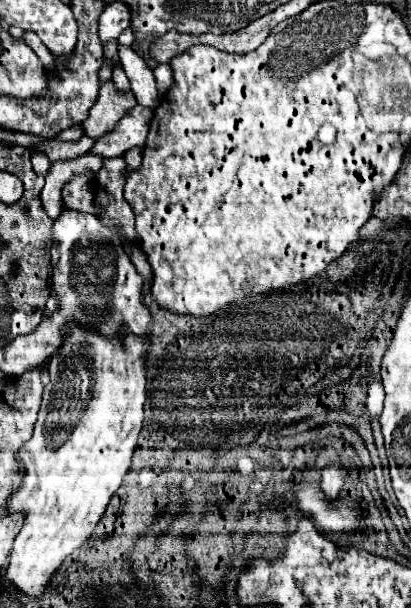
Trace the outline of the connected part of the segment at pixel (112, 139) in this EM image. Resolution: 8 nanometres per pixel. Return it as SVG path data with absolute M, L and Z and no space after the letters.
M141 104L131 108L131 116L119 120L119 128L115 128L115 132L107 132L103 140L97 140L91 152L103 158L115 158L123 156L127 150L135 146L143 148L149 132L149 116L151 116L149 110L151 108L145 108Z

